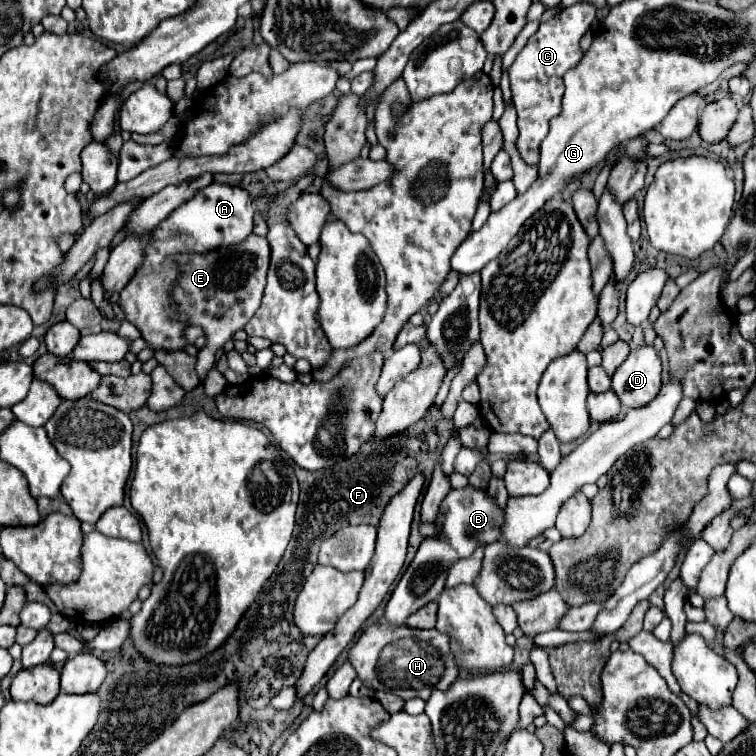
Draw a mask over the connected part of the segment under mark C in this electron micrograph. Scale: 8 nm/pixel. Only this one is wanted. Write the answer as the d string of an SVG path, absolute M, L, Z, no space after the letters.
M576 2L568 8L564 8L558 16L544 20L540 24L538 32L528 38L526 46L522 48L522 52L518 54L518 58L514 60L514 64L508 70L512 102L518 112L518 128L520 128L520 136L518 136L516 144L518 144L520 156L532 166L538 164L538 156L540 156L538 146L544 140L544 136L548 134L550 118L558 116L558 112L560 112L560 100L562 100L562 92L564 92L562 76L566 70L574 68L580 62L582 50L580 50L578 42L584 36L584 32L588 30L588 26L592 24L594 16L596 16L594 4Z

